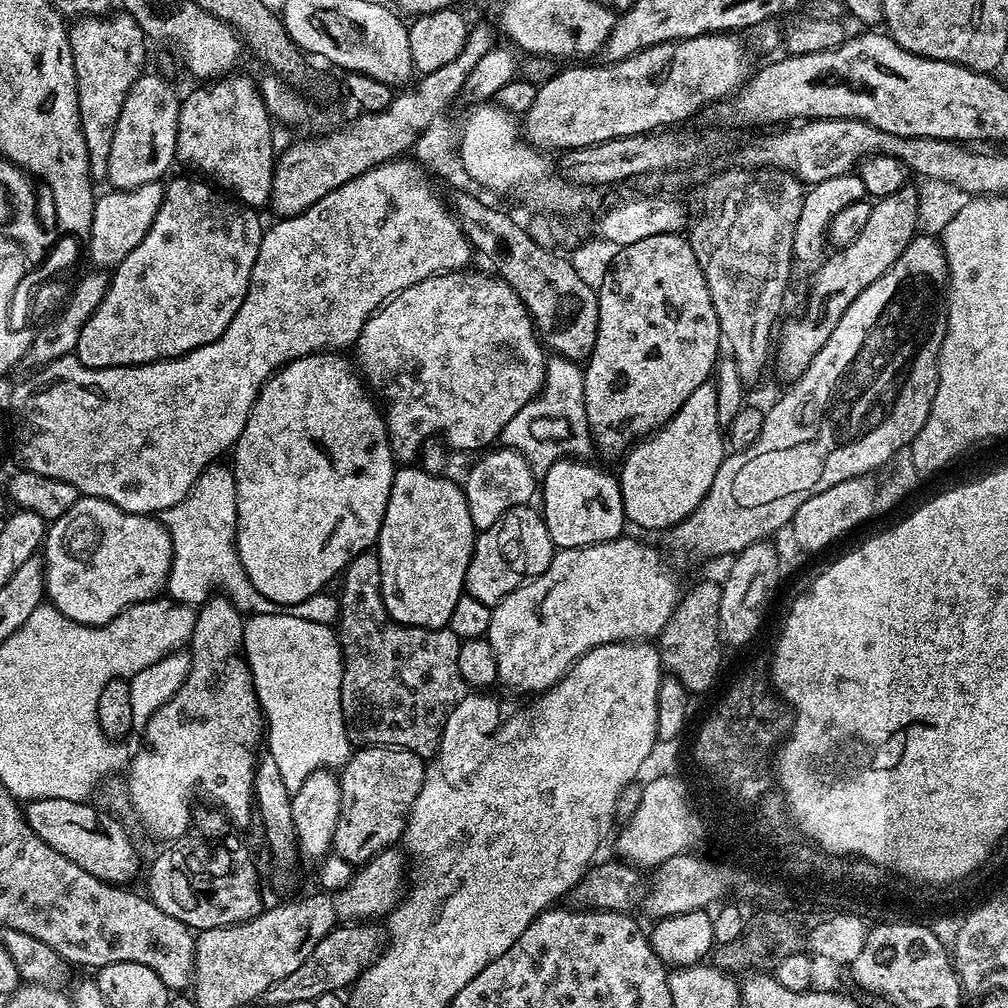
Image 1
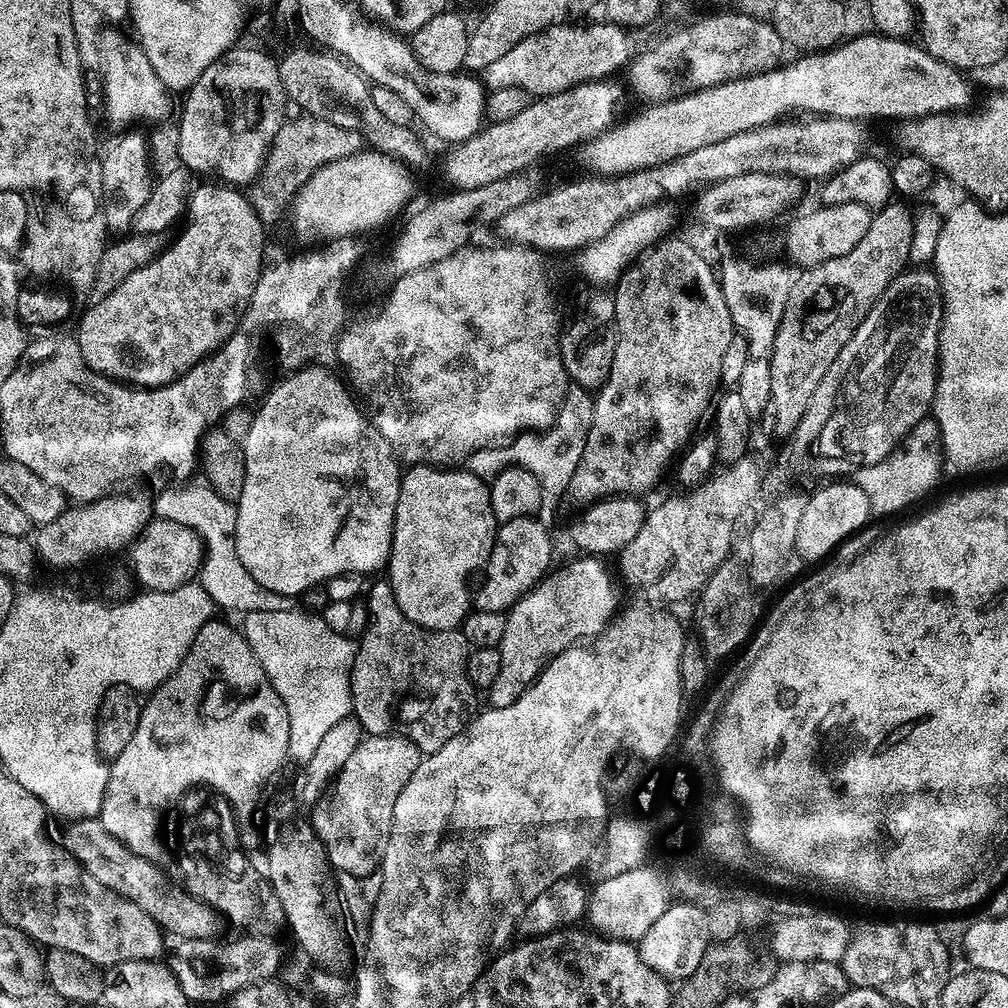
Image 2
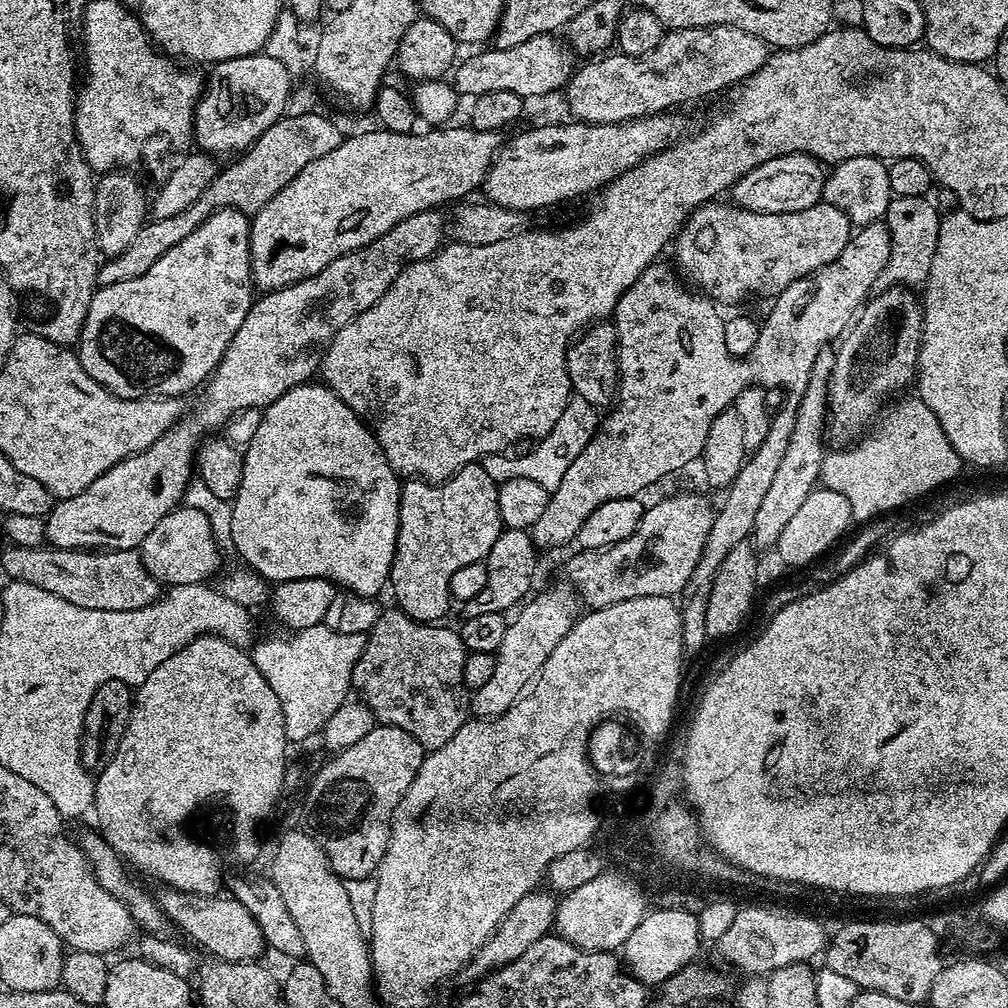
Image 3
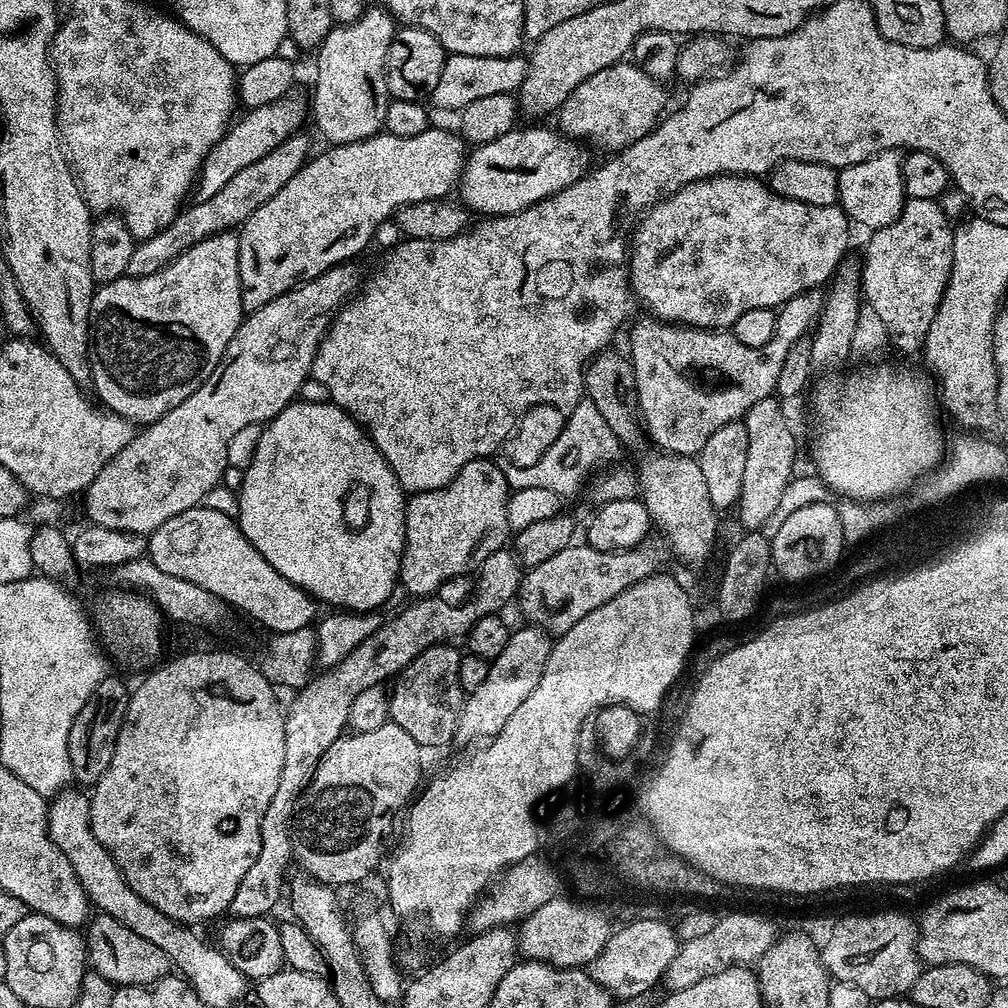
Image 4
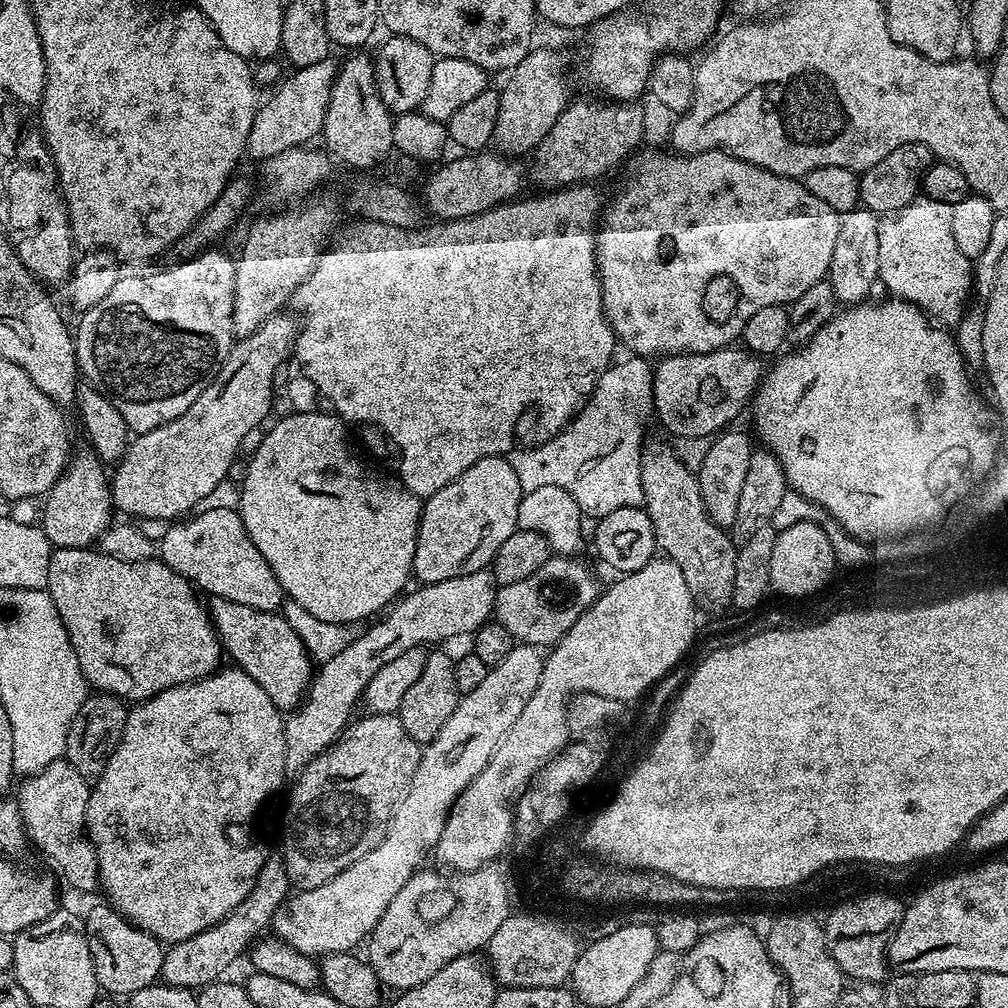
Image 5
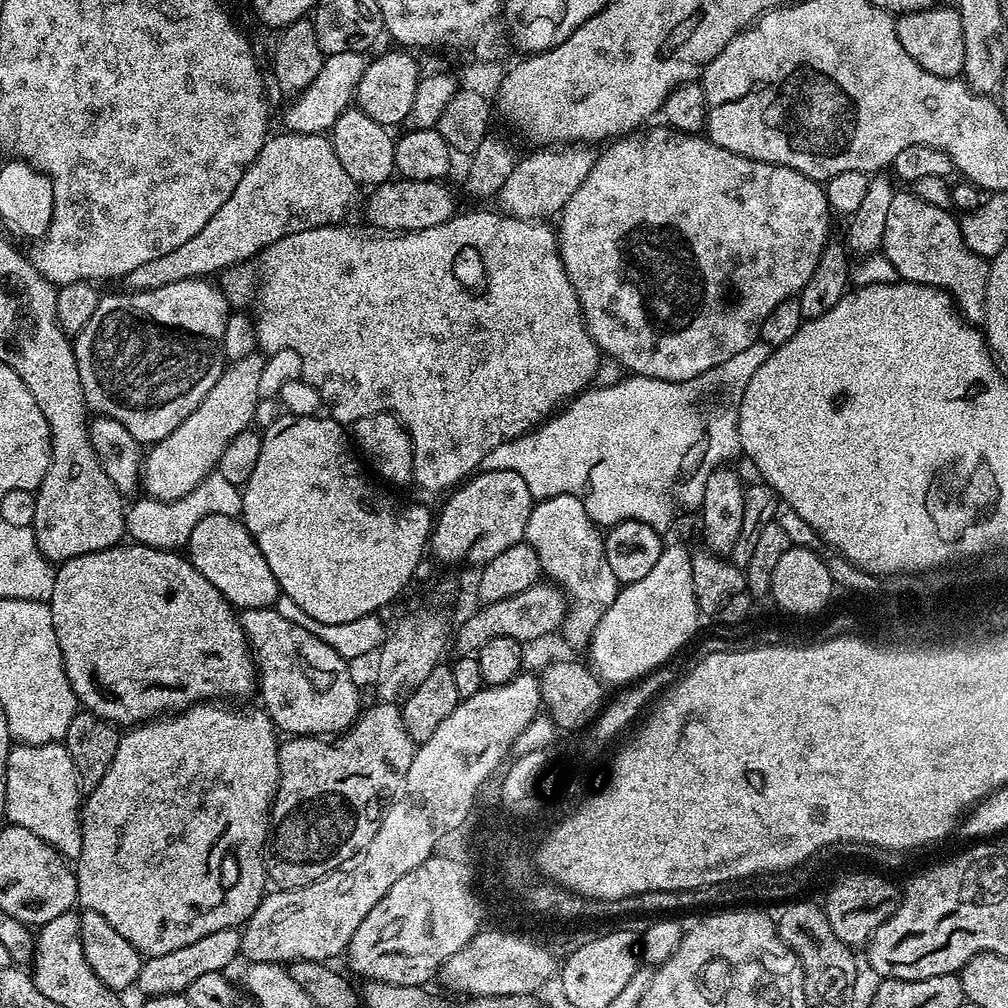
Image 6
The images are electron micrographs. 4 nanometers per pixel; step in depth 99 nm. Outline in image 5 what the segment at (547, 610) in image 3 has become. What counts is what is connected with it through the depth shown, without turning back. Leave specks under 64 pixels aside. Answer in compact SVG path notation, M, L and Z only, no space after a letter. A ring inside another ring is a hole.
M517 643L510 650L510 654L502 658L502 662L489 667L486 678L475 690L461 695L454 714L446 718L446 726L438 730L438 734L429 744L423 745L418 770L414 770L414 778L406 794L396 805L384 840L378 842L378 846L374 846L370 854L359 858L341 873L335 874L334 878L330 878L324 885L289 895L274 914L270 925L277 940L283 940L294 950L313 958L323 958L335 952L352 952L355 944L363 945L367 941L382 914L386 914L386 906L394 902L394 894L398 894L398 890L402 890L402 886L406 886L406 882L410 882L410 878L423 865L420 863L424 860L424 852L429 853L435 847L446 826L446 818L454 802L462 794L462 790L466 790L466 786L470 786L470 782L474 782L474 778L482 774L494 750L500 747L502 738L510 730L510 726L518 722L518 714L522 714L534 690L538 690L543 669L544 656L541 649L534 645Z

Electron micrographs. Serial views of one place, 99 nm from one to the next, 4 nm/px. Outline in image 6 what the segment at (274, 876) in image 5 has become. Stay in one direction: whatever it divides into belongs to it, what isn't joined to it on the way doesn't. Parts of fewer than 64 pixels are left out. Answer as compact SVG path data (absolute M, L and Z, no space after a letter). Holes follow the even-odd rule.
M240 928L218 930L218 934L206 934L206 938L198 938L198 942L190 942L190 946L182 946L182 950L170 950L170 954L158 954L147 957L141 963L140 973L135 987L149 996L179 996L187 993L190 982L194 982L201 974L224 972L227 964L235 956L241 955Z

